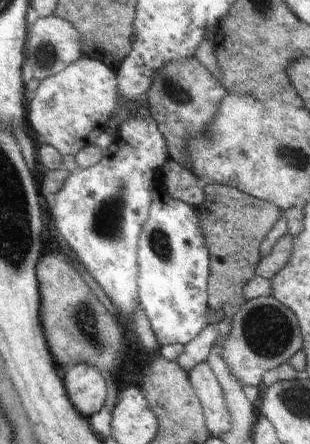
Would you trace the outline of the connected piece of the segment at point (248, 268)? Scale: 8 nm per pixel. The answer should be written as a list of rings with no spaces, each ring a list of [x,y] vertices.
[[[221,183],[204,184],[205,200],[197,207],[199,226],[201,227],[205,246],[209,251],[209,280],[207,283],[208,307],[220,311],[226,303],[237,308],[246,301],[243,296],[244,286],[255,276],[255,266],[261,259],[260,246],[266,234],[274,227],[281,216],[281,208],[273,203],[255,198],[238,188]]]

